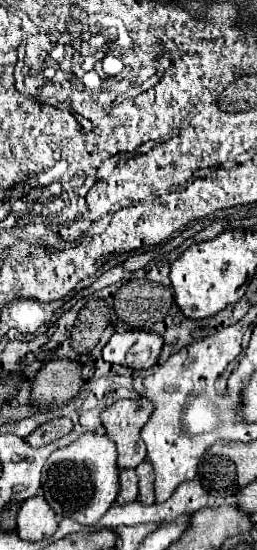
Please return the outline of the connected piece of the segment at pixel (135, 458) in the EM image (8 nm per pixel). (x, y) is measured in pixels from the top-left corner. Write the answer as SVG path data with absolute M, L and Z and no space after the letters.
M147 398L139 400L117 400L101 412L101 422L107 430L107 436L115 440L119 458L119 468L137 468L147 452L145 442L141 440L141 428L147 424L155 404Z

